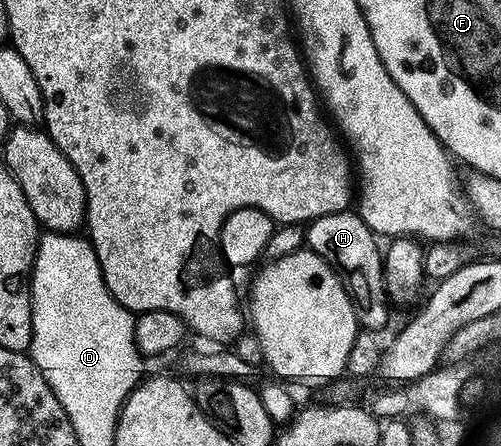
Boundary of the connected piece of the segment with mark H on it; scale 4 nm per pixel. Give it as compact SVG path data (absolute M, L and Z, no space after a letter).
M350 208L315 218L304 230L305 245L338 273L360 315L361 325L370 332L377 332L385 324L388 304L385 280L382 278L384 254L380 248L378 251L377 241L379 239L361 215Z

